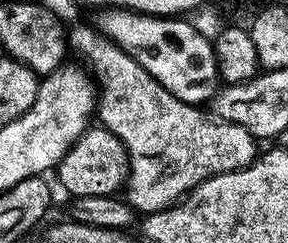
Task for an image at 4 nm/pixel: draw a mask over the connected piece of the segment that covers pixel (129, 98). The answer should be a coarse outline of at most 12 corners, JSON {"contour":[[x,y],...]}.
{"contour":[[102,32],[65,37],[125,146],[125,200],[169,208],[256,137],[181,102]]}

